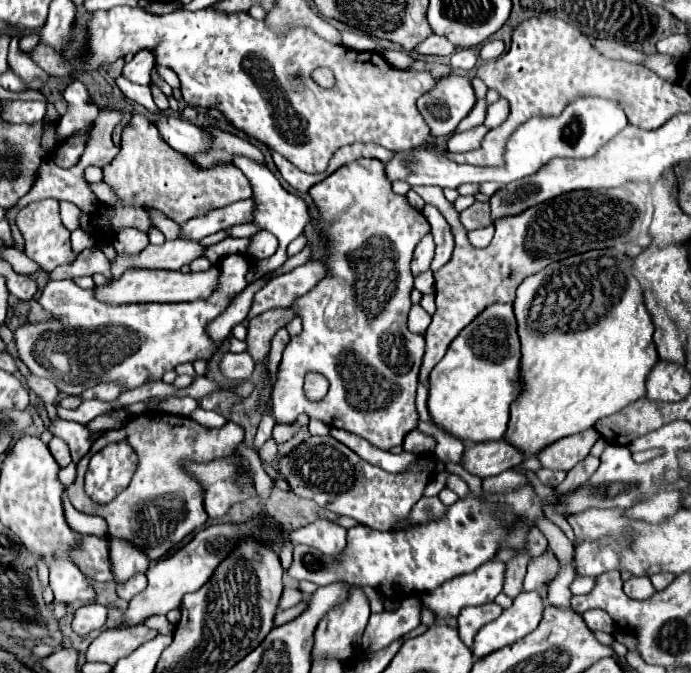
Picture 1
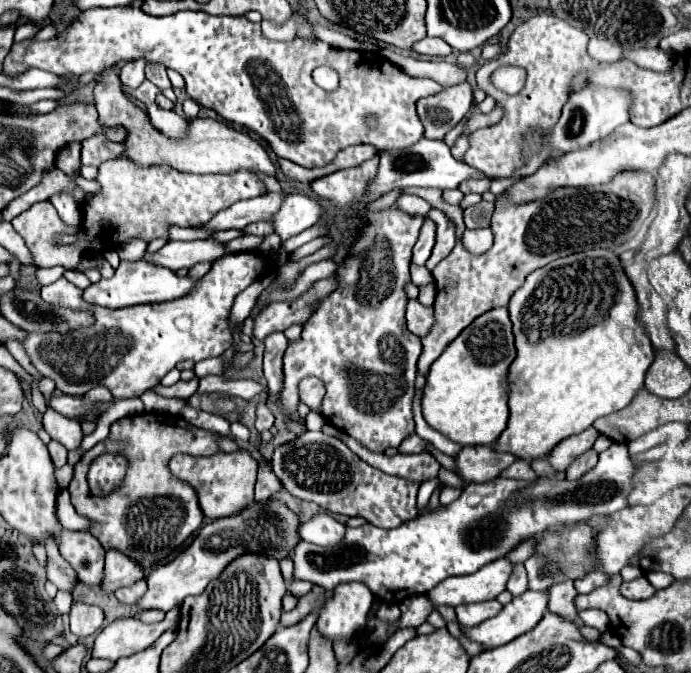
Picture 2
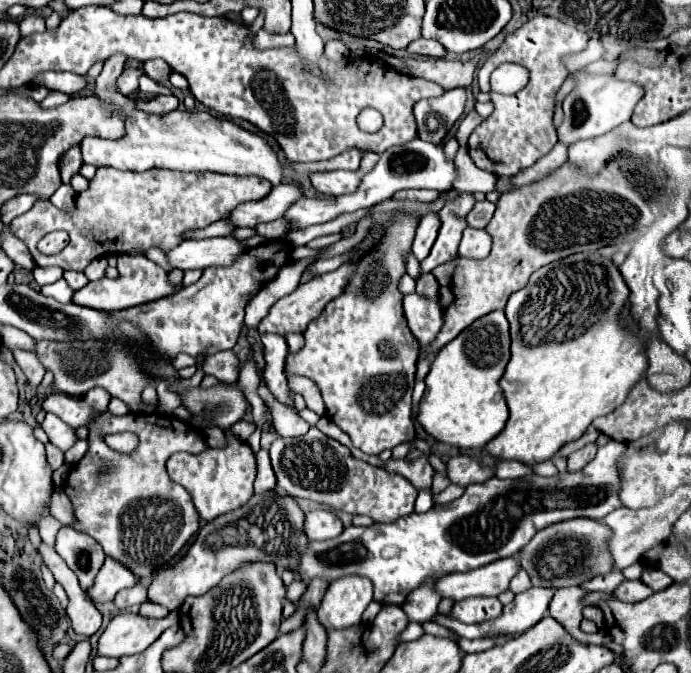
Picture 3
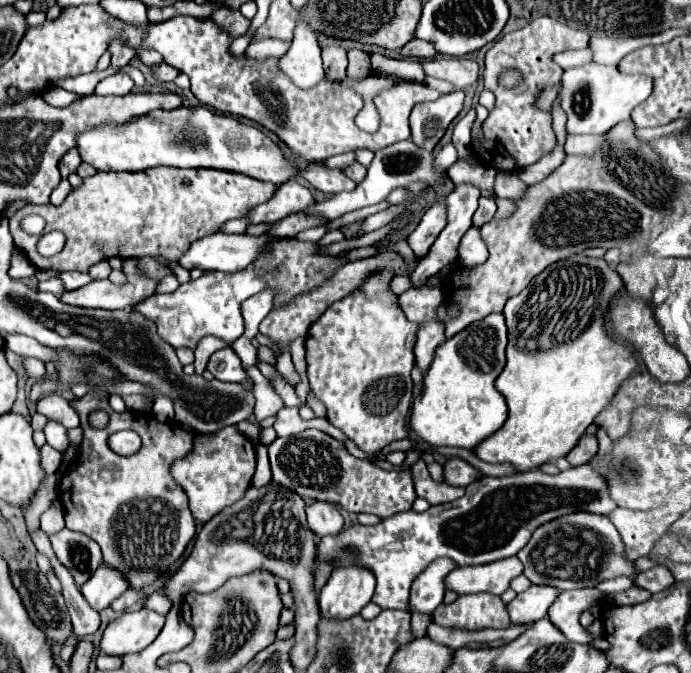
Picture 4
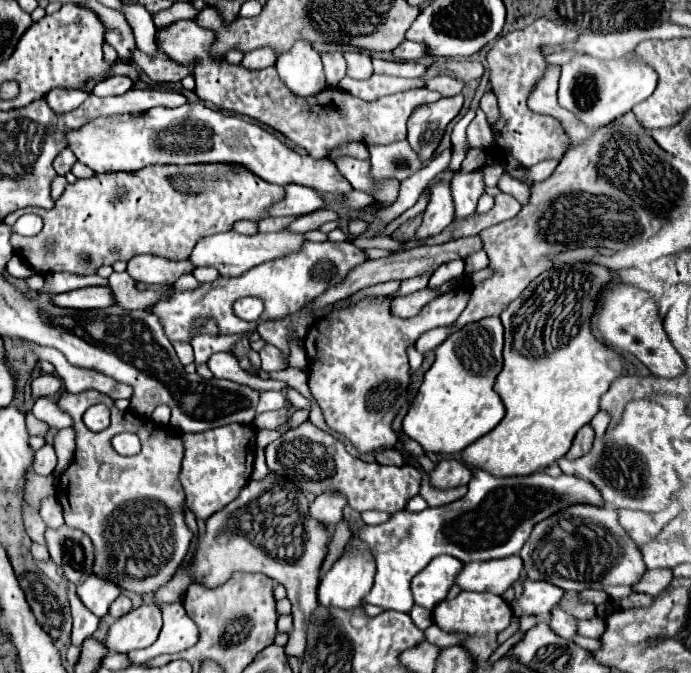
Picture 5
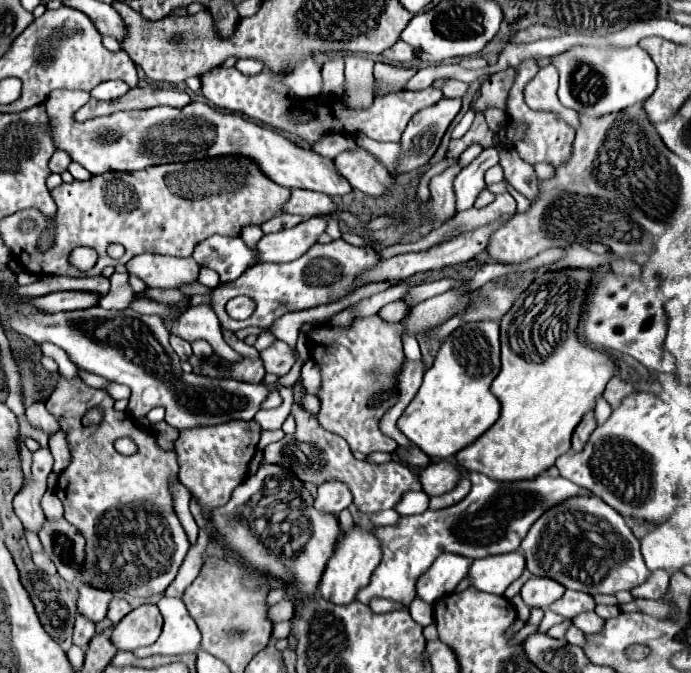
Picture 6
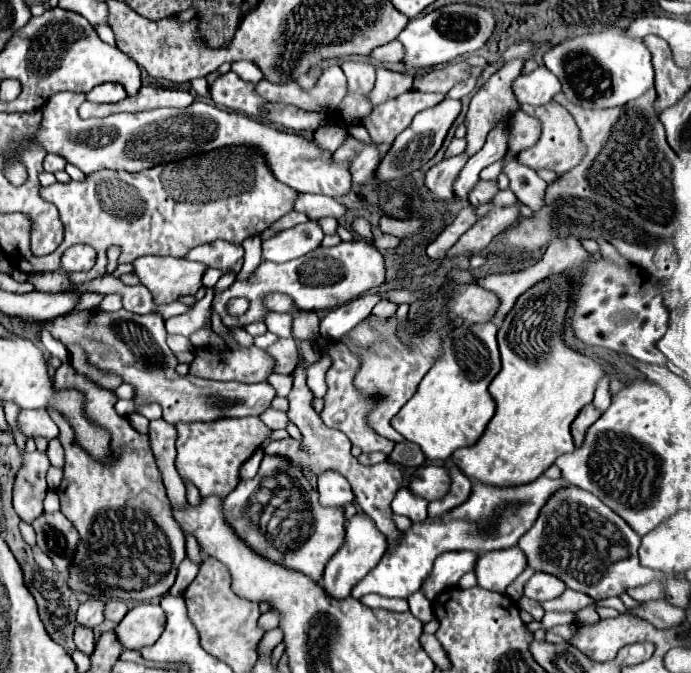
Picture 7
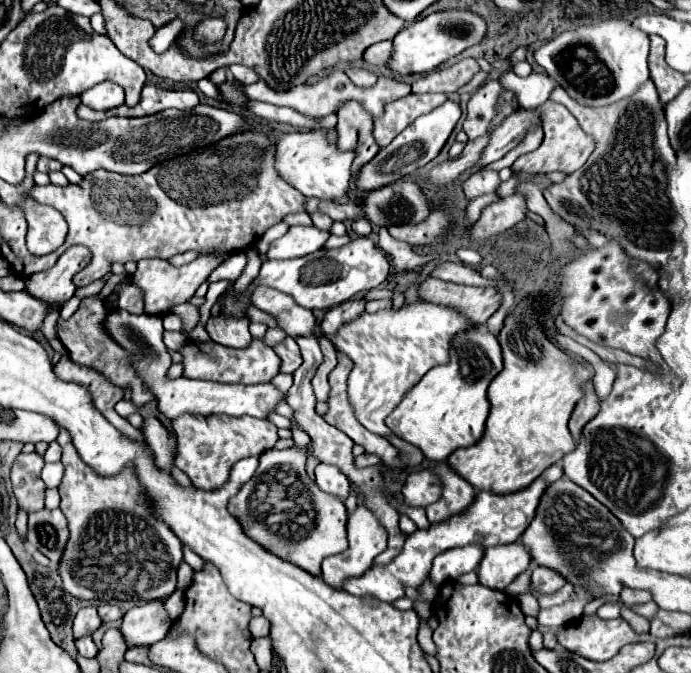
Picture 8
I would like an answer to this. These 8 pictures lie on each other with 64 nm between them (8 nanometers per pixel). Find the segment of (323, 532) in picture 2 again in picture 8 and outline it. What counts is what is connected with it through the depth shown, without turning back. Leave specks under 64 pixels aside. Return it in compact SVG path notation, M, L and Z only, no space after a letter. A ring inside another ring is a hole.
M318 464L316 470L316 484L328 492L328 494L336 494L340 496L340 500L348 498L348 490L350 490L350 482L348 478L340 472L340 468L330 466L330 464Z

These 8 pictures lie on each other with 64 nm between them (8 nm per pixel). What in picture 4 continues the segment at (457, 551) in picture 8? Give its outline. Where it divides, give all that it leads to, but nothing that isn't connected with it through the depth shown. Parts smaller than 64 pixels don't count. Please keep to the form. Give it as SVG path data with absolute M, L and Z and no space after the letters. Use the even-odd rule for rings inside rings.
M448 558L442 560L434 560L424 572L422 576L416 576L416 580L412 582L412 590L410 590L410 606L412 612L424 612L424 614L432 614L444 598L444 578L456 568L456 564Z

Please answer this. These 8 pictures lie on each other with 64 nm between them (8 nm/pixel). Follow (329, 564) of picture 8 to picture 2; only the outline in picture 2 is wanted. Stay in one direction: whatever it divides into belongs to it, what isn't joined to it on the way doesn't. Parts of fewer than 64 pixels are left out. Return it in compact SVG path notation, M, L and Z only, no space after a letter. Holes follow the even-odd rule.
M362 582L338 584L320 610L316 622L320 634L324 634L330 642L360 634L366 626L366 616L372 602L374 594Z

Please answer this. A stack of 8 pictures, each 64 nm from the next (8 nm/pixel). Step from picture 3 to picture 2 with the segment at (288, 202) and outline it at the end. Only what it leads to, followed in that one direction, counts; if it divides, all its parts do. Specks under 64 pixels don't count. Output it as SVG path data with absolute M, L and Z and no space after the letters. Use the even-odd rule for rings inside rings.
M270 192L252 200L242 200L232 204L232 208L226 208L224 212L216 214L206 228L212 230L228 230L228 228L246 228L248 224L270 220L282 206L286 192Z

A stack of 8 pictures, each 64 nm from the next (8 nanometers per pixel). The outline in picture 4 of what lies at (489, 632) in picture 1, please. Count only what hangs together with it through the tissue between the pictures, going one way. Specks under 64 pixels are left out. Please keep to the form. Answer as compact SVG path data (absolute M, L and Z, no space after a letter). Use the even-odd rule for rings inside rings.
M532 584L526 592L518 594L508 604L508 614L512 624L534 624L540 618L548 616L550 604L558 598L560 590L548 586Z

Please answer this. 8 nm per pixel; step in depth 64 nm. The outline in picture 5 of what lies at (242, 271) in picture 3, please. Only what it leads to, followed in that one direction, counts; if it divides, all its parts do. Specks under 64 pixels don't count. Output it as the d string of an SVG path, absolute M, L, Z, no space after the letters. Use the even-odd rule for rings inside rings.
M308 242L300 252L286 256L284 260L274 260L274 262L264 262L258 264L256 268L250 268L238 278L218 278L212 284L200 284L200 288L192 292L172 292L172 298L166 302L158 302L152 306L152 312L160 318L160 324L164 326L166 336L182 342L192 340L192 326L196 318L214 318L220 334L240 334L240 332L252 332L260 322L264 320L280 320L282 316L290 316L298 310L302 310L306 304L312 304L324 290L328 290L334 284L340 284L344 276L356 266L366 262L364 250L356 248L352 242ZM244 296L256 296L262 300L264 310L260 314L258 322L244 322L232 312L232 302Z

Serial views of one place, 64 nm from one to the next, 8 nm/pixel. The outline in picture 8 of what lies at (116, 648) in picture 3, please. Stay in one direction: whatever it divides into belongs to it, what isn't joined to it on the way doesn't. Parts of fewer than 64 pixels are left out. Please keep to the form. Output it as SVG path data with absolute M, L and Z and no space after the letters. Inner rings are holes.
M156 600L127 611L120 631L128 646L150 646L168 634L170 624L172 620L164 608L164 602Z

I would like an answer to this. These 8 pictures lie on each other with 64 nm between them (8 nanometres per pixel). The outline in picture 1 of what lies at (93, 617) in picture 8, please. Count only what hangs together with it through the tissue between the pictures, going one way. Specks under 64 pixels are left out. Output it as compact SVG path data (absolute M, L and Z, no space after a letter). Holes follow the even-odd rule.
M122 540L110 542L110 568L114 574L114 582L122 584L130 580L134 574L144 574L150 560L132 544L124 544Z

